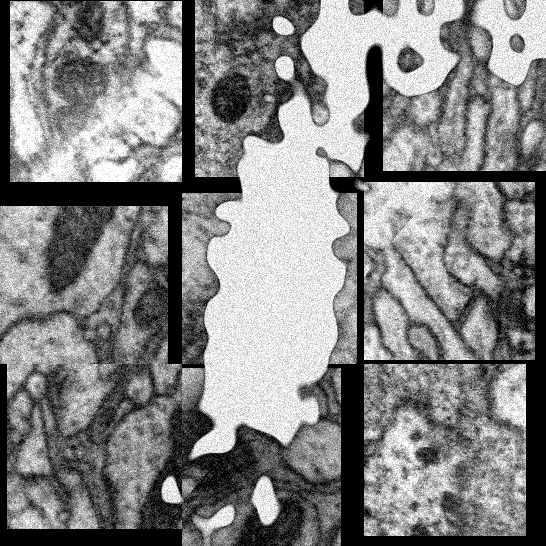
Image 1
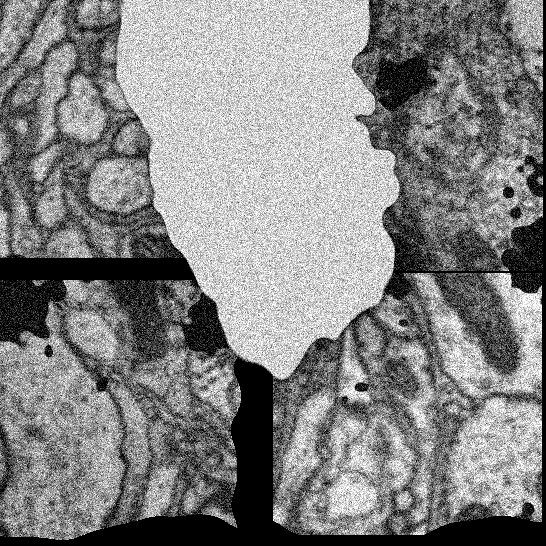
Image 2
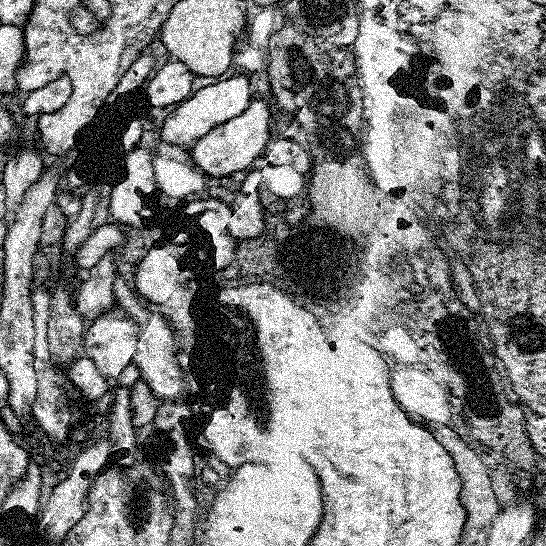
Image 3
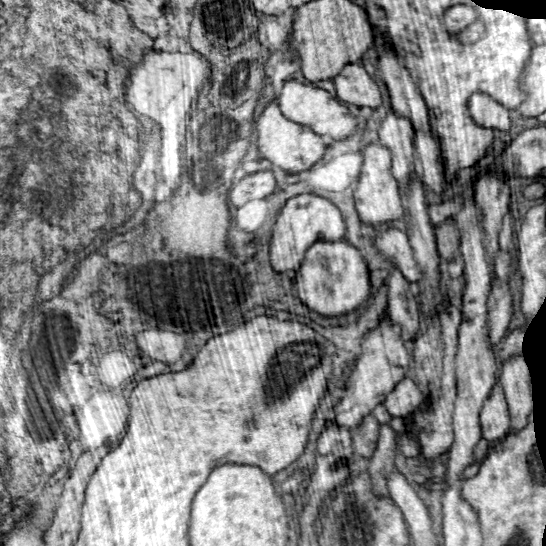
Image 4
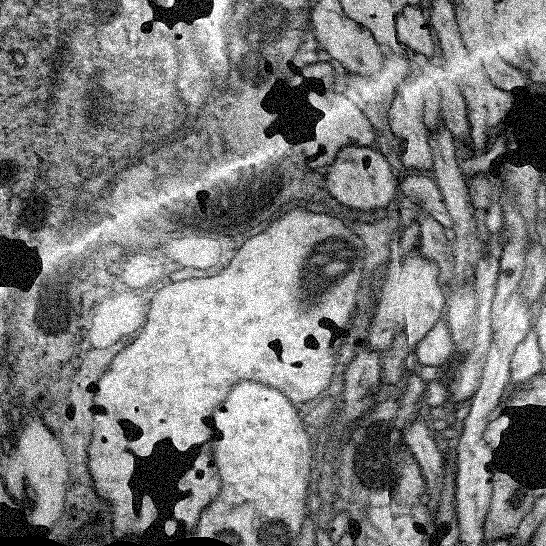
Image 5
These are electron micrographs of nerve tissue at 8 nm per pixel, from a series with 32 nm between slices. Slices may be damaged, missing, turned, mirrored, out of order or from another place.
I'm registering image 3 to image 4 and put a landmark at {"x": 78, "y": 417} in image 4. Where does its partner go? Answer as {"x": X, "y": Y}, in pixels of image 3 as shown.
{"x": 446, "y": 398}

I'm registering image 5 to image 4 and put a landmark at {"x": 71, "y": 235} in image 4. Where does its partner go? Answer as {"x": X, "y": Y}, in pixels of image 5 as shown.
{"x": 116, "y": 148}

